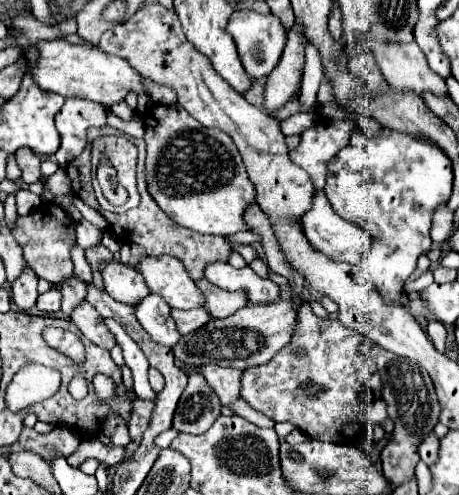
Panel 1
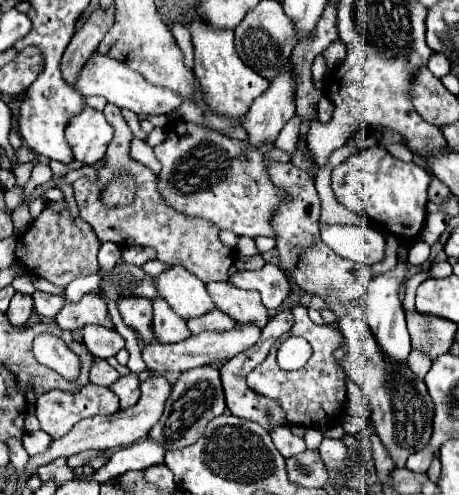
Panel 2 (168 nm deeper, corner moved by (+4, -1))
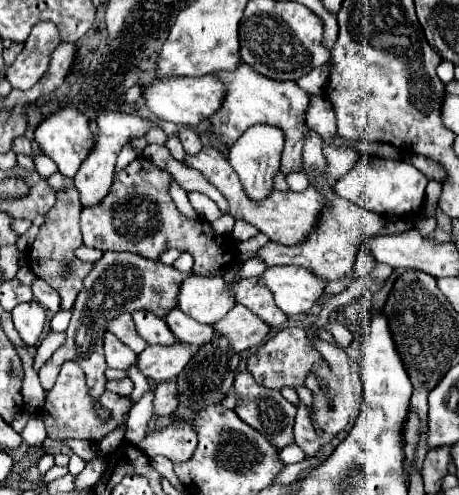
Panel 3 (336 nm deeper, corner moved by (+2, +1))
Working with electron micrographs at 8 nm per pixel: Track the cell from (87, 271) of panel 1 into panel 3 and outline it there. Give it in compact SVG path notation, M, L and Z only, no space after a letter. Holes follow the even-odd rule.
M134 365L132 369L128 369L128 377L134 381L134 391L132 391L130 399L132 399L134 403L138 403L138 399L140 399L144 393L150 391L150 383L148 383L148 379L138 371L136 365Z

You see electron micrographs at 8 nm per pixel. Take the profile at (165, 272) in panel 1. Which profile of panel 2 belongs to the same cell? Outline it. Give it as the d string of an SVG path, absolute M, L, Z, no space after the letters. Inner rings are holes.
M172 265L168 271L154 277L154 287L158 295L184 319L192 319L214 309L206 285L180 265Z

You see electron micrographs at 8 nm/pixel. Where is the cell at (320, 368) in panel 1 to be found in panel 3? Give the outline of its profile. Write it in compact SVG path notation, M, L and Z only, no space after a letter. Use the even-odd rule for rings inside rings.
M284 327L276 335L272 335L266 343L262 343L256 353L248 359L248 371L260 383L268 389L282 389L282 387L296 387L304 385L304 377L312 371L312 365L320 359L320 353L310 345L310 339L304 329L300 327Z

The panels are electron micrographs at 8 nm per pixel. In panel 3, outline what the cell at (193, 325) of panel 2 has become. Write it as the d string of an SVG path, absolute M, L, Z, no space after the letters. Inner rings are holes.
M234 305L234 309L214 325L214 331L226 335L234 351L242 353L264 343L272 333L272 327L266 325L256 313L250 313L244 305Z

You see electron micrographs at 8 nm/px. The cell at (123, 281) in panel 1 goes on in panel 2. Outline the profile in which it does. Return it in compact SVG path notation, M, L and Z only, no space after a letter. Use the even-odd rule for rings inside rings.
M126 295L124 299L116 299L116 307L124 319L124 323L128 323L128 327L134 327L140 337L148 343L154 341L152 335L152 301L144 299L140 295Z

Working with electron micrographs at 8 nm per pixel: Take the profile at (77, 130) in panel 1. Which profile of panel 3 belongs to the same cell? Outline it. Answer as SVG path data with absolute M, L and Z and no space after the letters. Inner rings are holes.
M102 113L98 119L98 133L94 135L94 149L90 151L90 155L84 159L80 171L76 173L74 177L74 185L80 193L80 203L82 207L92 207L92 205L98 205L106 193L110 191L110 185L112 185L112 179L114 179L114 167L116 167L116 159L118 159L118 153L120 149L138 139L138 137L146 137L146 133L154 127L158 127L156 121L150 121L150 119L142 119L140 115L130 115L130 113Z

